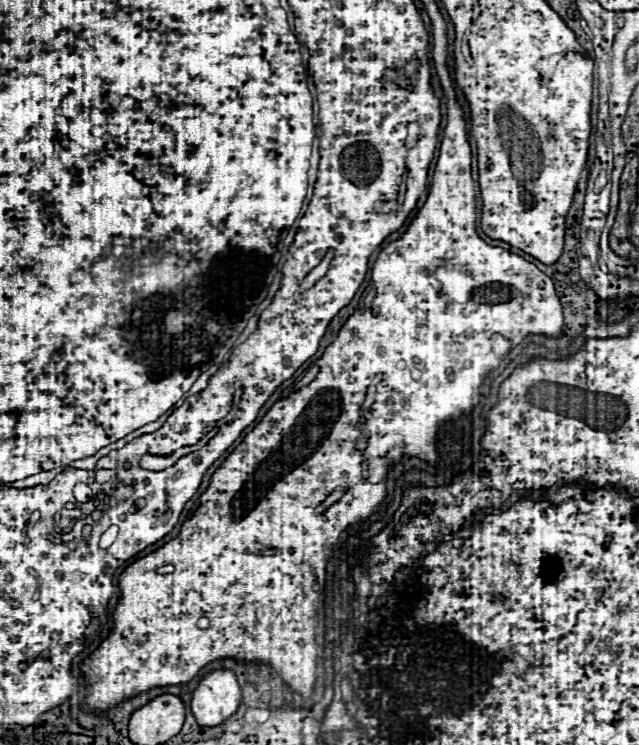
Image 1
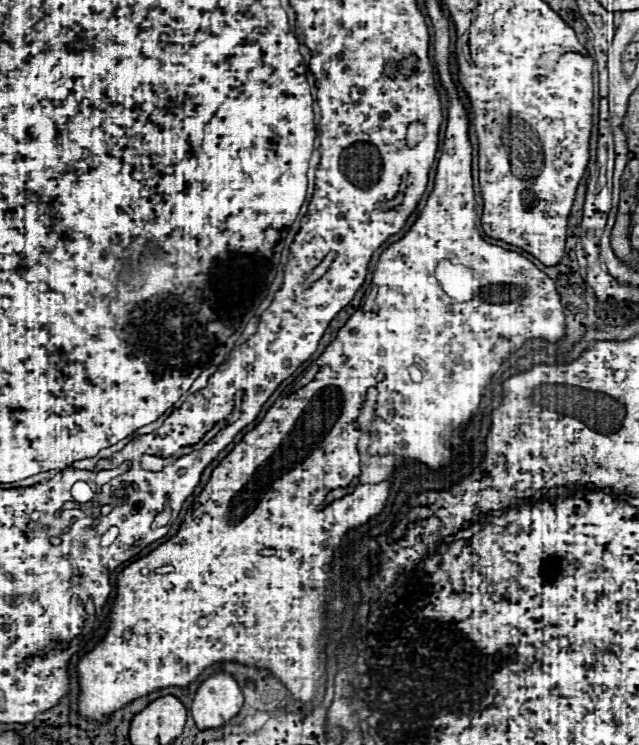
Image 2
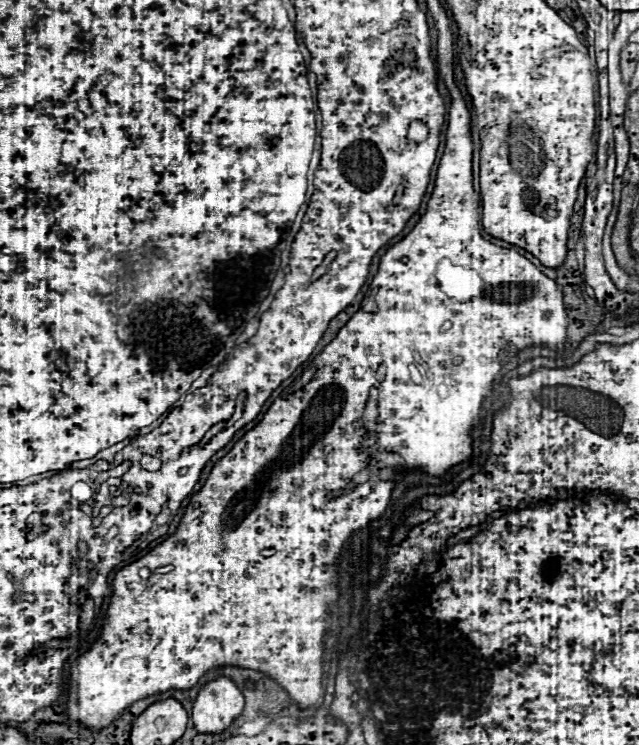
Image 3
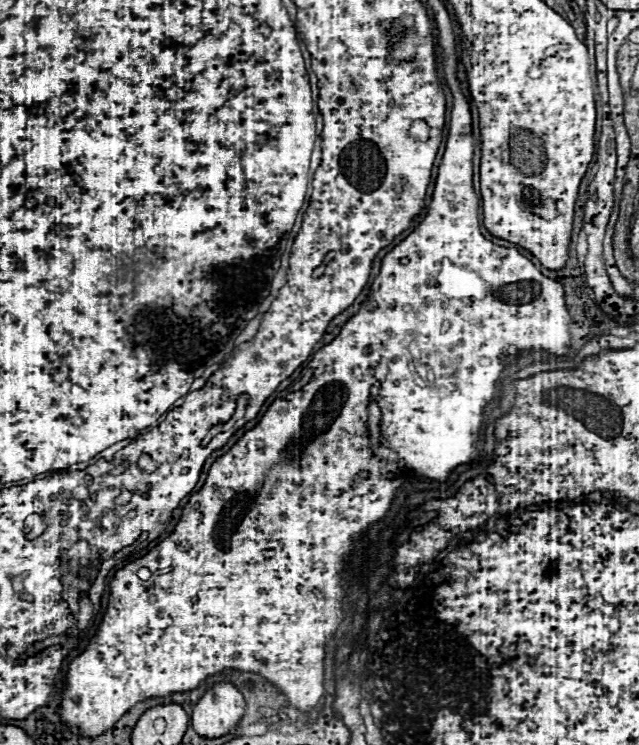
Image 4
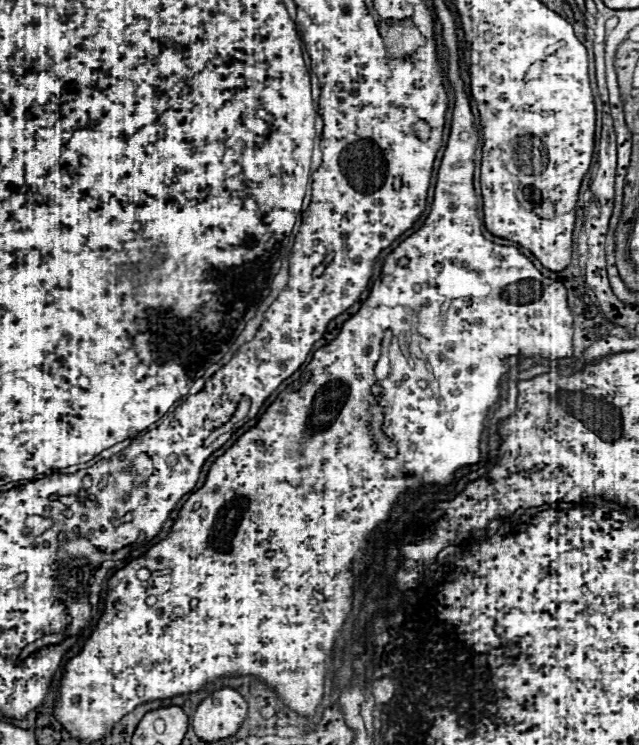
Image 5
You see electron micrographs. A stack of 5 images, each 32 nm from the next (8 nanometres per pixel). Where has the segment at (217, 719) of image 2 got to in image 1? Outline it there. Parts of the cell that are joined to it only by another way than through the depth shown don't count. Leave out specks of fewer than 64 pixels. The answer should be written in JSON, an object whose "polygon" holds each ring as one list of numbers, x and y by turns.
{"polygon":[[212,670,202,676,192,696,192,714,200,726,218,726,240,706,240,686,232,670]]}

